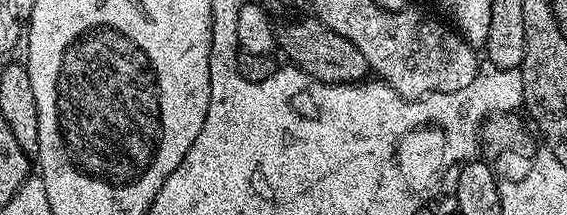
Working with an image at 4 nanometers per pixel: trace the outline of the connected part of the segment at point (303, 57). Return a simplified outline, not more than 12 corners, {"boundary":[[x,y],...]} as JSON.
{"boundary":[[317,17],[277,33],[280,52],[328,85],[366,80],[363,51]]}

